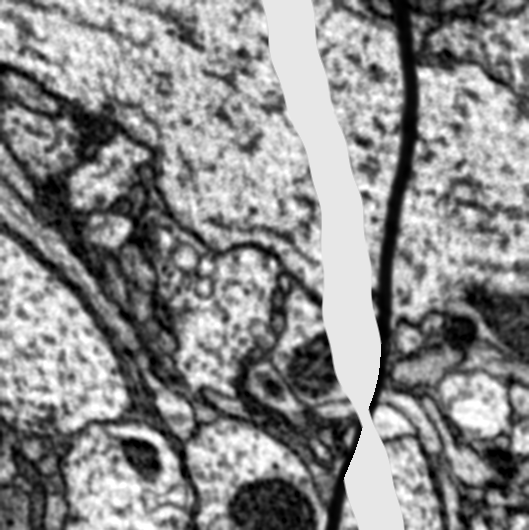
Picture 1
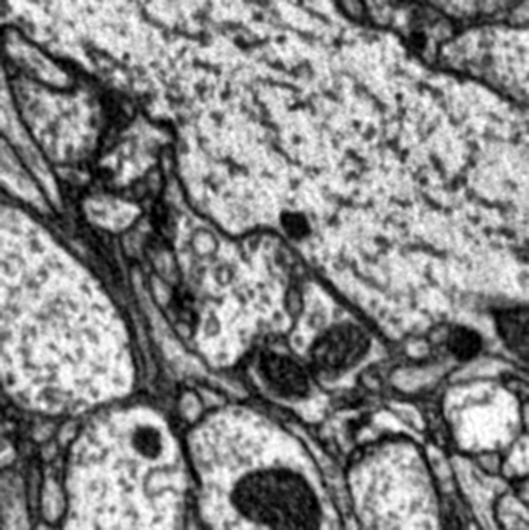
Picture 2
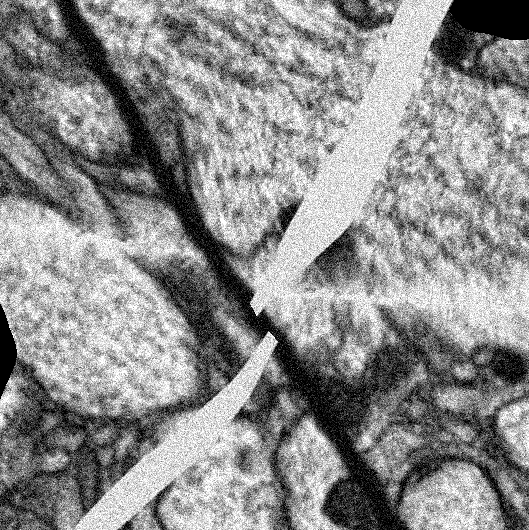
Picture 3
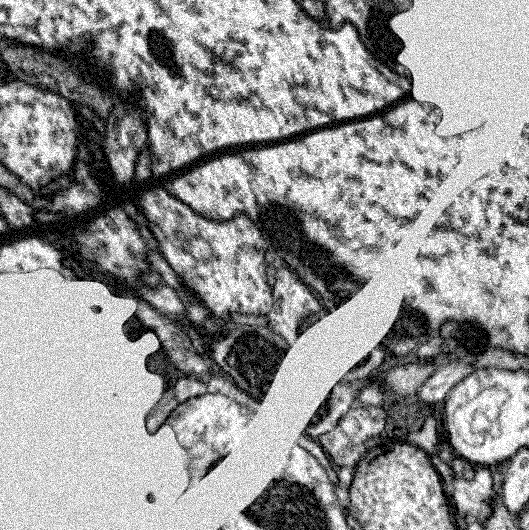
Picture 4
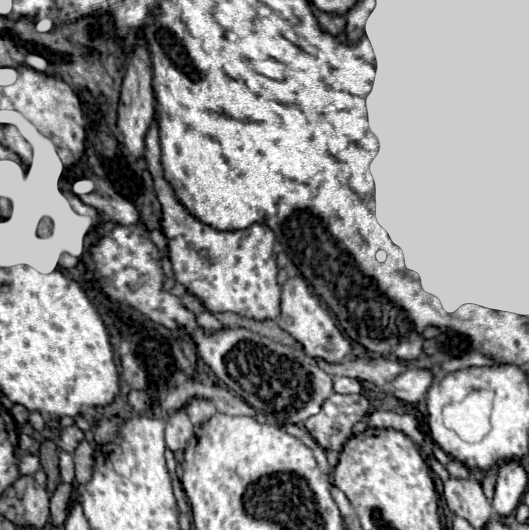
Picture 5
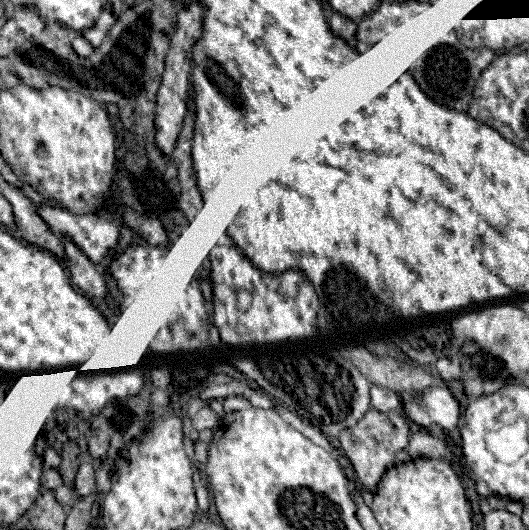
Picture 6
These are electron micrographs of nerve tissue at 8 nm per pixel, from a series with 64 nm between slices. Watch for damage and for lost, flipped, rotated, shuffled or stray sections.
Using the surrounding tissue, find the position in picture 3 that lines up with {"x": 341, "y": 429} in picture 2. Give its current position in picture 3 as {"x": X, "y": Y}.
{"x": 393, "y": 454}

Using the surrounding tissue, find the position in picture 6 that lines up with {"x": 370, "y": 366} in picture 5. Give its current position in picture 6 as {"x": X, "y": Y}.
{"x": 412, "y": 377}

